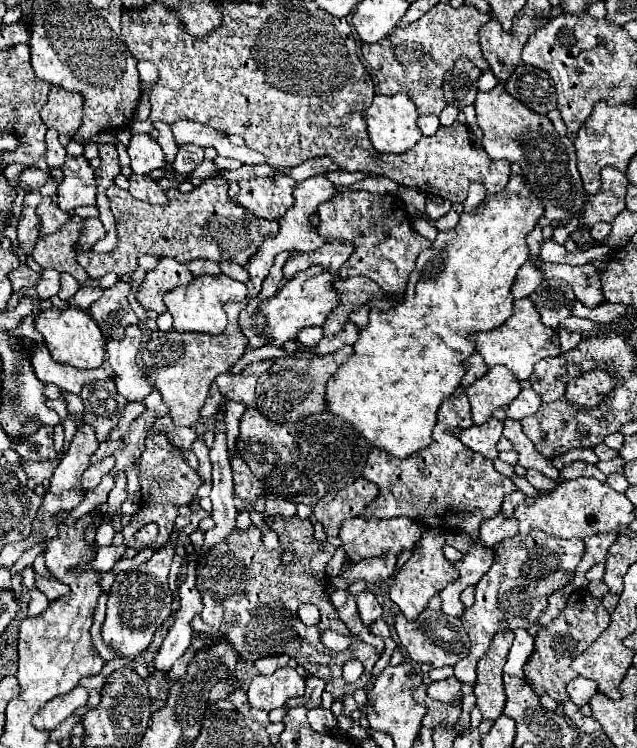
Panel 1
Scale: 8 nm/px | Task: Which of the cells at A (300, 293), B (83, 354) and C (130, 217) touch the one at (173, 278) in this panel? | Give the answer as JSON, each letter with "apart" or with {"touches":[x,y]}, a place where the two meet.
{"A":"apart","B":"apart","C":{"touches":[174,259]}}

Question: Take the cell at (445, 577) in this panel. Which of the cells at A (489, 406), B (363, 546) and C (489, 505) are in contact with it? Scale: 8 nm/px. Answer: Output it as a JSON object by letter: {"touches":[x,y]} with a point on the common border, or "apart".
{"A":"apart","B":{"touches":[420,536]},"C":{"touches":[452,580]}}

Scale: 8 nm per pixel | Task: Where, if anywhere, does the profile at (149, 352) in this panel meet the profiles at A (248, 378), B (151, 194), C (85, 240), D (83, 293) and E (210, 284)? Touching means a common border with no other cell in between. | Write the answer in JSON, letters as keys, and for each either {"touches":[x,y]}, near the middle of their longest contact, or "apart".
{"A":{"touches":[217,375]},"B":"apart","C":"apart","D":"apart","E":{"touches":[208,332]}}

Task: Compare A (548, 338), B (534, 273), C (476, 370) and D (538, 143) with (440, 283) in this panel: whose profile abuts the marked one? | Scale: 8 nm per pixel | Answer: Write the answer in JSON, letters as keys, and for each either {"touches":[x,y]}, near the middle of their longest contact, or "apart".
{"A":{"touches":[490,330]},"B":{"touches":[514,279]},"C":{"touches":[465,367]},"D":{"touches":[534,194]}}

